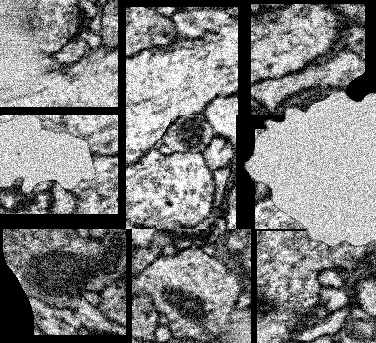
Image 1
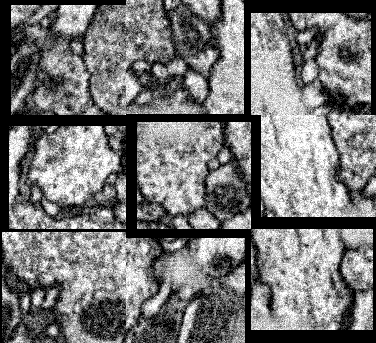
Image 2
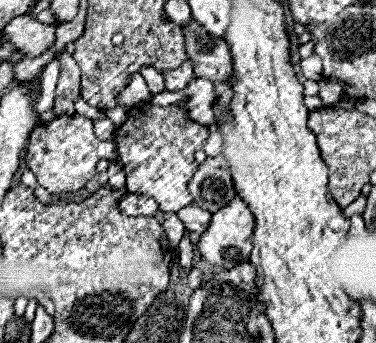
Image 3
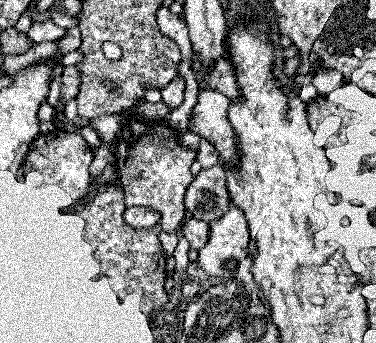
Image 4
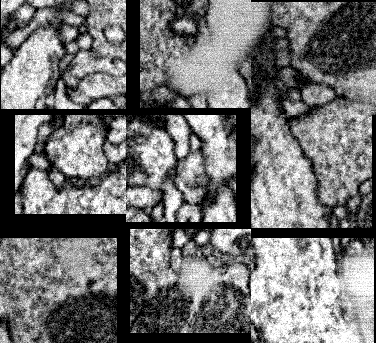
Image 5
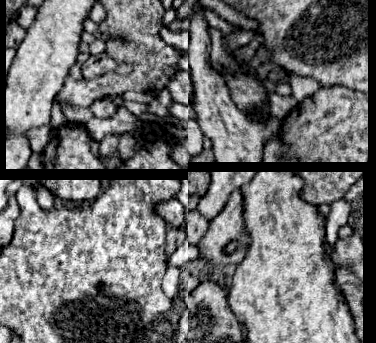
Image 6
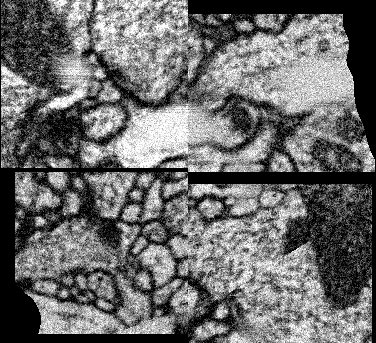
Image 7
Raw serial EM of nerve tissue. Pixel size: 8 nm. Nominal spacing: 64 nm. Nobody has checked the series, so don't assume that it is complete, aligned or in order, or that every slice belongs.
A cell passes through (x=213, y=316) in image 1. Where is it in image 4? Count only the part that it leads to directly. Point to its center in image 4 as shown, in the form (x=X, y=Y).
(x=58, y=166)

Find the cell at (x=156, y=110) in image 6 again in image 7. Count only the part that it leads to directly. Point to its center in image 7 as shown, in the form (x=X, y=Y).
(x=131, y=213)

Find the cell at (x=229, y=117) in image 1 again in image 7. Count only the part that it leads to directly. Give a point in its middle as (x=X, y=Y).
(x=233, y=123)

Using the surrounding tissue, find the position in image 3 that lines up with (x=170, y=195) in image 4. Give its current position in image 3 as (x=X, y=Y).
(x=174, y=184)

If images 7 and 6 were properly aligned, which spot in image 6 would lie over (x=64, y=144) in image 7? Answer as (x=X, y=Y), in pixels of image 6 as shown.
(x=217, y=60)

